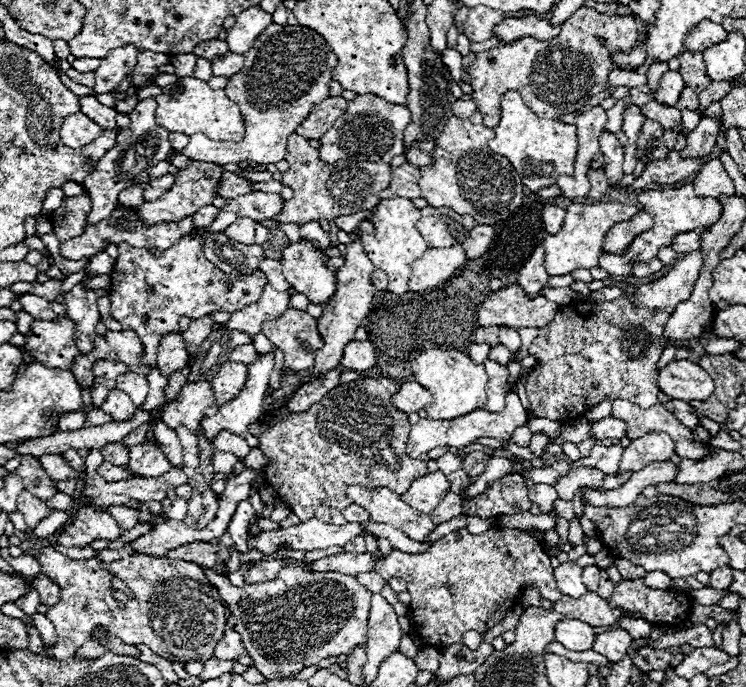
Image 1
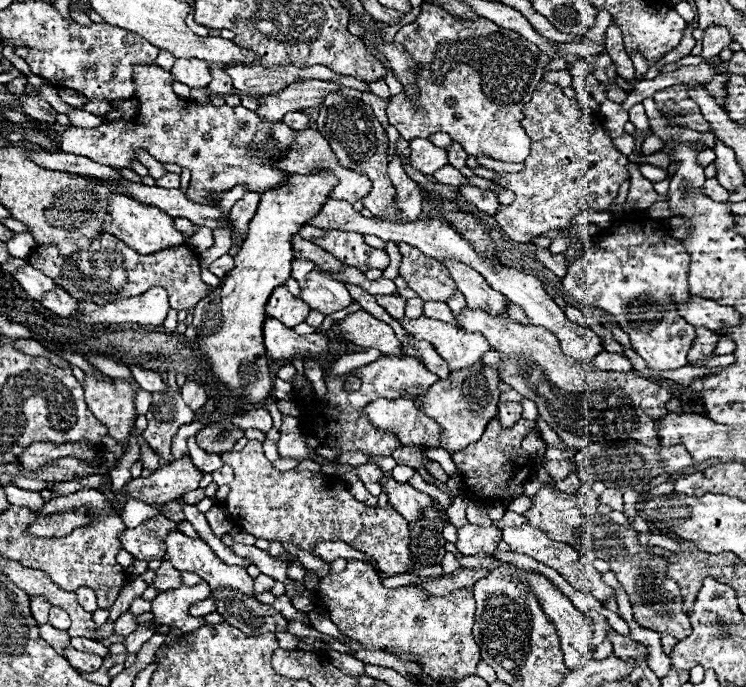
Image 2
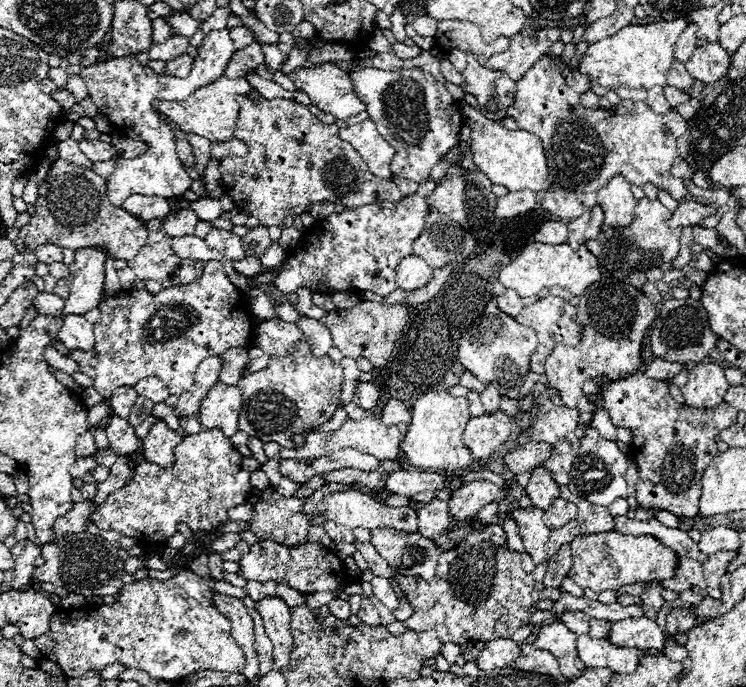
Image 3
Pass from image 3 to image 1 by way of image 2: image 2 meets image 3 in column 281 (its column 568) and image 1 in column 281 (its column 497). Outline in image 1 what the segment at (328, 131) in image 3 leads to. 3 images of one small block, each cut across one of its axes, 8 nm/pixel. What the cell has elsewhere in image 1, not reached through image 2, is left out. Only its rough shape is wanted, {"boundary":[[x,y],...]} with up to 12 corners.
{"boundary":[[288,138],[294,190],[274,222],[370,210],[392,178],[384,162],[322,162]]}

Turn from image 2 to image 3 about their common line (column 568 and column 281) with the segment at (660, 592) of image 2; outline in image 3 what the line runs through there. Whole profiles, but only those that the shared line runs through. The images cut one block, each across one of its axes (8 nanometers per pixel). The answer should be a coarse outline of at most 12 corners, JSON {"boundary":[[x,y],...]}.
{"boundary":[[272,490],[254,504],[250,530],[282,546],[308,542],[302,498]]}

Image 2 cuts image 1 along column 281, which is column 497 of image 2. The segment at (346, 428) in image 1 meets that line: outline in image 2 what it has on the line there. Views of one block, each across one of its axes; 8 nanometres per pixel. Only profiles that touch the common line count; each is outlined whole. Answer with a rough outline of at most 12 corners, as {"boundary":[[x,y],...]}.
{"boundary":[[494,418],[480,444],[452,456],[468,494],[514,500],[532,464],[532,424]]}

